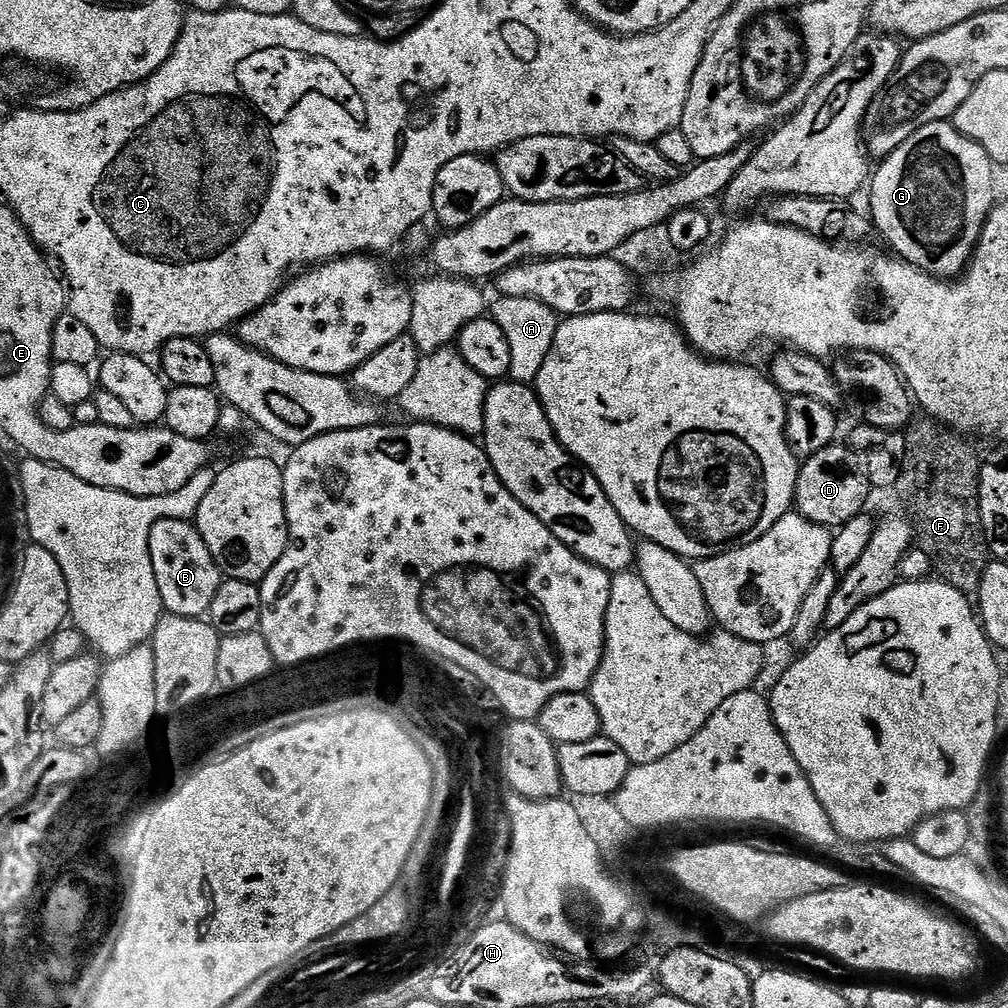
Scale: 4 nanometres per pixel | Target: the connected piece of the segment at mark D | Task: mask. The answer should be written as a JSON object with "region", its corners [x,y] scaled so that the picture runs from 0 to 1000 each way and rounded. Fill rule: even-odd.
{"region":[[[826,438],[823,443],[812,446],[812,450],[801,453],[795,459],[788,504],[804,518],[829,526],[858,507],[857,499],[866,488],[865,473],[853,449],[836,439]]]}

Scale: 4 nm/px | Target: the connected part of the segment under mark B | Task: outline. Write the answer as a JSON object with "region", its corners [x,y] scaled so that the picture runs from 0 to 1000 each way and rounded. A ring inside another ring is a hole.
{"region":[[[186,516],[157,518],[153,526],[149,526],[149,558],[153,558],[153,574],[157,577],[157,589],[161,589],[161,601],[166,610],[193,615],[205,612],[208,597],[212,597],[212,589],[216,589],[220,568],[193,519]]]}

